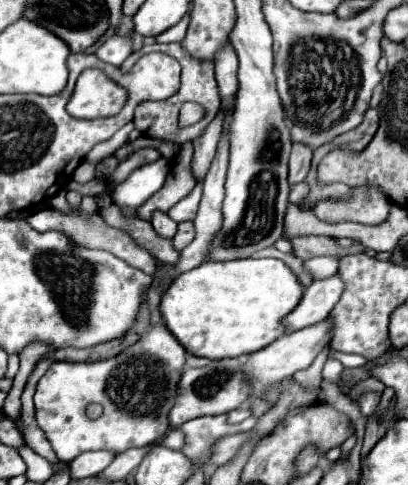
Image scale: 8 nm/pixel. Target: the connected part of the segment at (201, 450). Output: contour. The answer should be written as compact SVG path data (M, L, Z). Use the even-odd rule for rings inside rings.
M215 415L215 417L197 417L187 423L183 423L179 429L185 433L185 445L183 445L183 455L195 461L197 465L205 463L209 457L211 445L231 433L241 433L241 431L251 431L255 427L257 417L249 417L243 423L231 425L227 421L227 415Z

